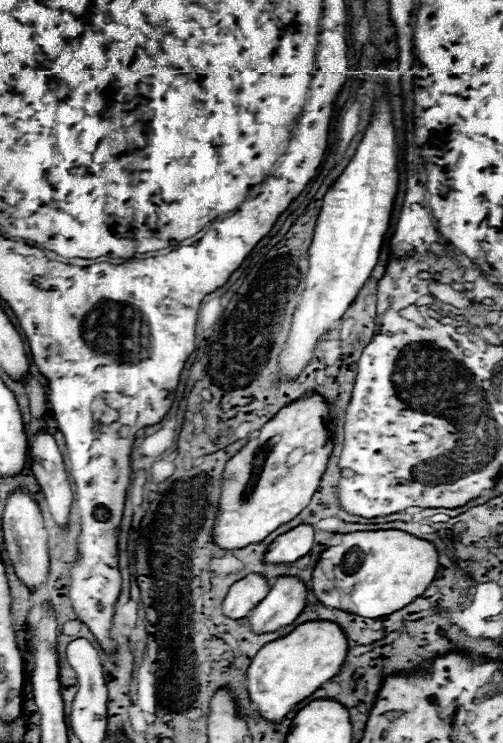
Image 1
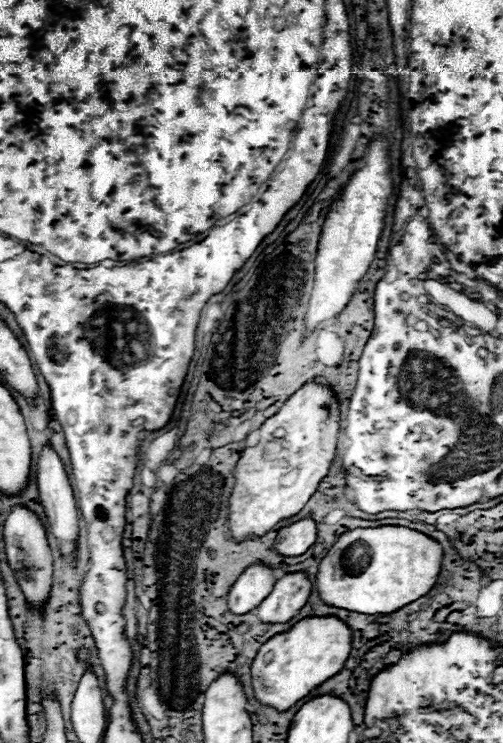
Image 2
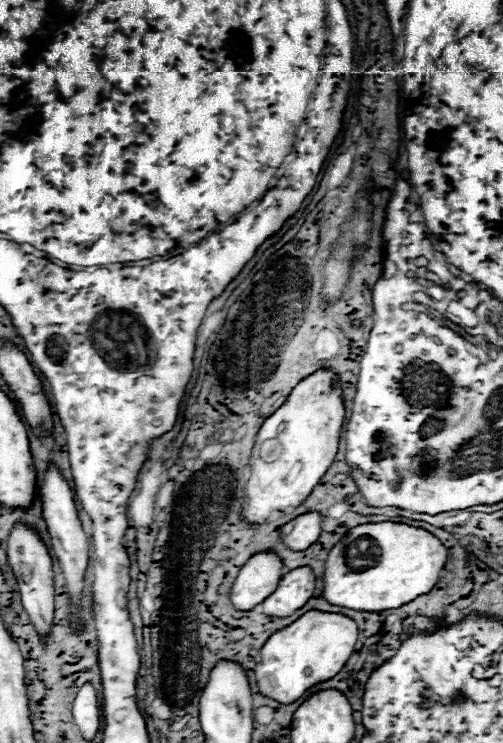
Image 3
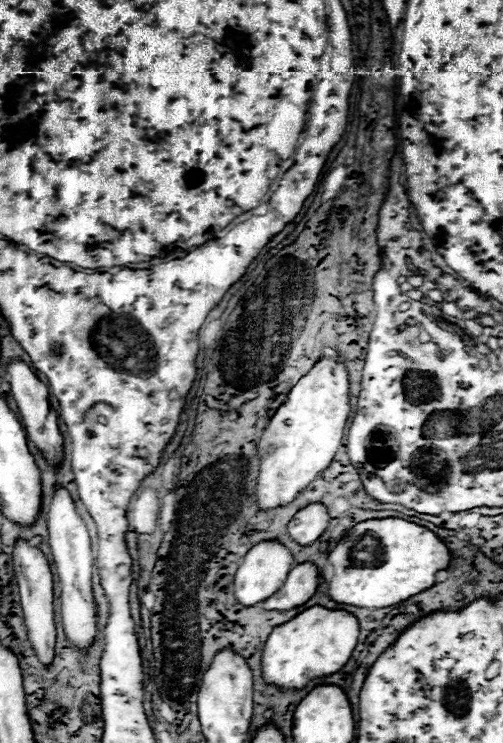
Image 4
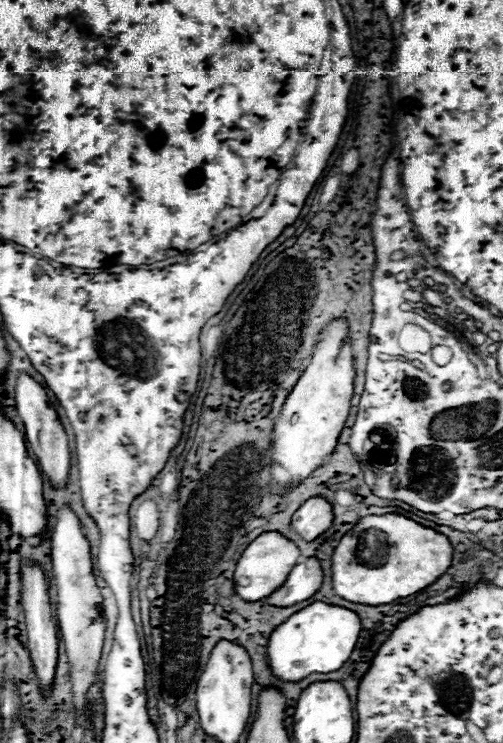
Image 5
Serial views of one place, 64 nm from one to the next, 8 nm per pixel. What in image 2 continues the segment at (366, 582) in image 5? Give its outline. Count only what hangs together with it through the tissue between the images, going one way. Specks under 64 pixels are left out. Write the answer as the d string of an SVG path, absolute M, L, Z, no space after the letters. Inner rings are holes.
M406 526L354 528L344 532L320 562L316 580L324 604L360 614L396 612L428 594L442 568L442 546Z

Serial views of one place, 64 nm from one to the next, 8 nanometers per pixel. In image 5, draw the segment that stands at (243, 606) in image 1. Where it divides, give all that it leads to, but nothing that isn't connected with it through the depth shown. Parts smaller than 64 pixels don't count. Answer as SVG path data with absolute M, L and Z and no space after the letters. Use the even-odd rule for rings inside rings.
M264 532L256 540L252 540L252 544L248 544L244 554L240 556L234 572L234 590L242 600L248 602L262 600L268 594L272 594L276 588L280 588L280 584L284 584L288 572L298 562L300 562L300 550L292 540L288 540L280 532Z

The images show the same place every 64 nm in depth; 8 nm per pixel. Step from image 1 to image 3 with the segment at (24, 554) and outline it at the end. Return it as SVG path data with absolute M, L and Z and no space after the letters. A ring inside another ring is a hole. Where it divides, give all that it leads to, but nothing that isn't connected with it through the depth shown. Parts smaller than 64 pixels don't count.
M16 526L8 538L8 564L18 580L22 606L30 618L34 630L46 638L52 630L54 620L54 572L52 572L52 556L48 548L42 544L38 534L28 526Z

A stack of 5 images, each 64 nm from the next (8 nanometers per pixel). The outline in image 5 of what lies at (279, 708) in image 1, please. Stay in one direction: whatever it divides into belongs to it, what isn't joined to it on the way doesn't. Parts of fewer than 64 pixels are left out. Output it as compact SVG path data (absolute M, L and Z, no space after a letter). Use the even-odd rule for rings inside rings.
M312 602L300 612L292 614L268 640L268 660L272 672L280 680L298 682L312 672L334 672L350 658L360 636L360 616L348 608Z

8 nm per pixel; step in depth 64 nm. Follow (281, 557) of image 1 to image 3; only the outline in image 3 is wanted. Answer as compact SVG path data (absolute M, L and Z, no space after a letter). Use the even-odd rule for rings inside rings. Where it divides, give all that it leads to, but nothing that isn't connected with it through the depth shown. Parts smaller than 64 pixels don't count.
M306 512L282 526L282 540L292 550L306 550L322 532L322 516L318 512Z

